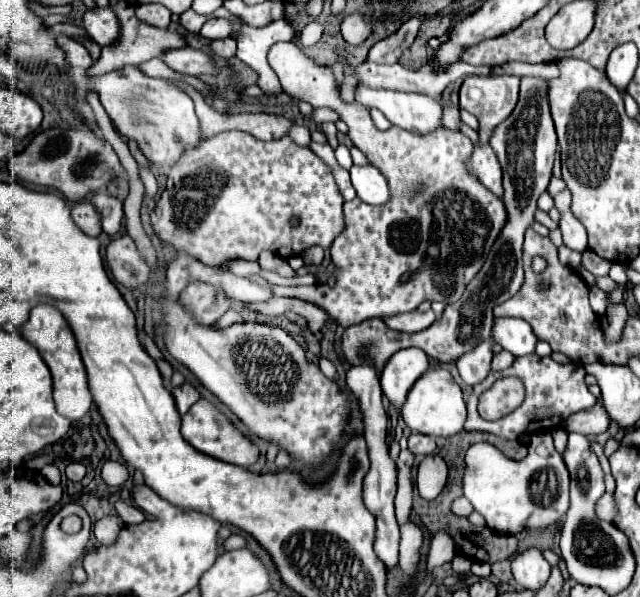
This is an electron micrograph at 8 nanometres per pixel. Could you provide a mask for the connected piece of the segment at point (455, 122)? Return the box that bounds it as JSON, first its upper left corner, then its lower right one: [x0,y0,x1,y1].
[443,107,461,131]

